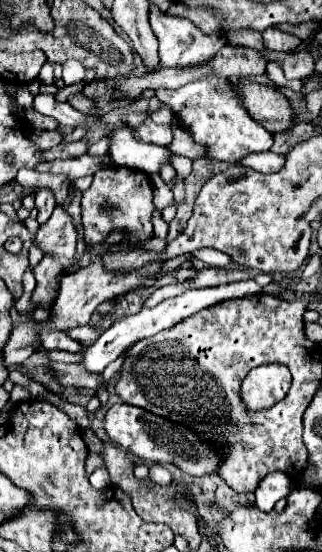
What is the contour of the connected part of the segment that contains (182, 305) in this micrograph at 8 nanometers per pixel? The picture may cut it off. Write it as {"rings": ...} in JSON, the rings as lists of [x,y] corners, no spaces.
{"rings":[[[253,279],[251,281],[239,281],[239,283],[227,283],[227,285],[217,285],[217,287],[203,287],[203,289],[189,289],[177,297],[165,299],[163,303],[159,303],[153,309],[141,309],[137,315],[131,317],[123,317],[119,321],[115,321],[107,331],[103,331],[103,335],[89,347],[83,347],[79,341],[67,337],[65,333],[59,333],[55,329],[51,329],[47,323],[43,325],[43,349],[47,347],[59,347],[65,351],[73,351],[73,353],[81,353],[83,355],[83,363],[87,365],[89,371],[93,373],[103,373],[103,369],[113,363],[117,357],[121,357],[125,353],[125,349],[129,349],[135,341],[139,339],[147,339],[163,329],[169,329],[171,325],[177,325],[179,321],[191,317],[193,313],[207,309],[209,305],[217,305],[219,301],[229,301],[229,299],[237,299],[237,297],[251,297],[251,295],[259,295],[263,293],[263,287],[257,285]]]}

